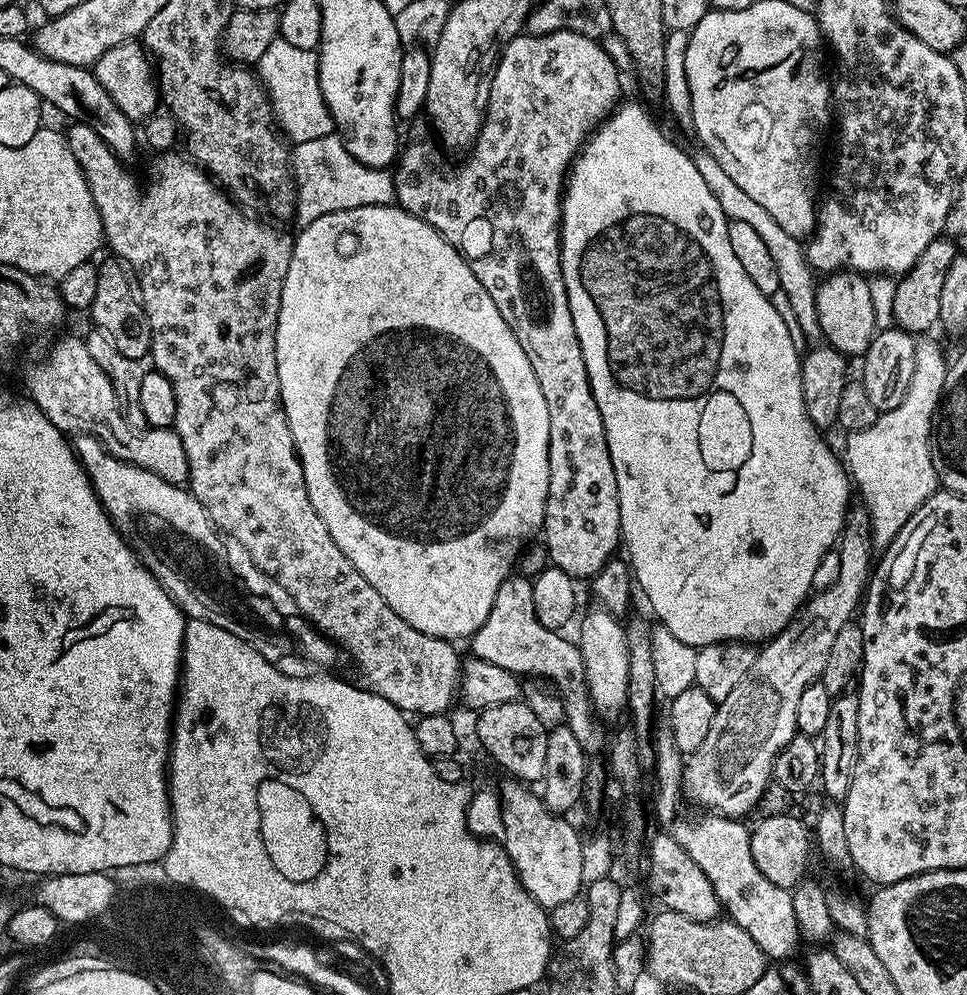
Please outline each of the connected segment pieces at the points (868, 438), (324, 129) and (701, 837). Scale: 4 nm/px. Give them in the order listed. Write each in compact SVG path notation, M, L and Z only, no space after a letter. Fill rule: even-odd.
M924 334L916 341L914 375L910 378L910 386L902 397L902 402L898 402L894 410L879 413L874 426L866 426L866 430L850 432L843 437L845 440L842 460L848 469L855 491L864 499L862 504L868 513L868 524L872 527L872 543L880 550L892 543L892 539L902 530L902 526L906 526L912 515L938 490L932 461L932 433L934 417L937 415L940 401L944 399L944 383L950 360L949 357L944 357L944 352L934 337L932 334Z
M277 38L270 42L266 54L262 54L258 65L258 75L265 92L268 93L268 101L272 104L272 115L283 135L293 145L302 142L310 142L310 138L326 138L333 135L336 123L326 106L326 98L322 98L322 86L318 82L319 55L310 50L302 50L290 42Z
M700 814L689 820L676 820L670 827L670 834L702 866L702 874L710 878L710 886L714 886L714 894L718 894L721 909L727 919L732 920L768 955L769 961L784 962L800 948L802 933L798 918L794 918L794 902L789 889L774 886L758 866L754 866L754 858L750 854L749 825L731 816L719 814Z

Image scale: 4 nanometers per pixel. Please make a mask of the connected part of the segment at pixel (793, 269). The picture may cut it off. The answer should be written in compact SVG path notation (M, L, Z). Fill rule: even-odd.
M703 150L696 152L693 153L692 161L698 169L698 174L705 179L710 192L718 198L718 204L722 207L724 216L727 216L729 220L749 223L761 235L762 242L769 249L770 255L773 256L774 266L777 267L780 291L789 299L794 314L797 315L798 326L802 328L803 337L806 340L816 340L812 342L821 341L823 336L818 323L817 281L814 270L808 264L803 243L797 237L787 234L786 230L783 230L782 226L778 225L778 222L771 218L770 214L758 202L755 202L750 194L739 189L734 183L734 178L718 165L713 155Z

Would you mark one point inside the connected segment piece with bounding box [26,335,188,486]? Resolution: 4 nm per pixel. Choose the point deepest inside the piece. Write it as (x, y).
(72, 390)

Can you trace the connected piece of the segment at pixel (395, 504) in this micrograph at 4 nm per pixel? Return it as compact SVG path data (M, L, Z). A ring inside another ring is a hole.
M375 204L374 206L358 206L354 210L338 210L334 214L322 214L318 222L310 222L299 229L300 237L295 237L290 258L290 270L286 270L286 282L282 286L282 302L278 314L278 326L276 327L276 357L278 358L278 382L280 383L280 400L284 404L284 413L288 419L288 425L292 431L292 437L296 443L296 455L300 457L300 465L304 467L306 478L306 490L310 494L310 502L326 522L326 530L330 530L330 538L338 542L338 550L350 558L350 562L386 598L390 610L398 614L414 630L422 630L422 634L430 634L434 638L442 638L453 642L467 641L486 622L490 610L494 606L494 598L498 594L498 586L507 576L513 575L514 565L519 561L521 552L533 539L532 536L541 531L544 526L544 511L546 510L546 498L550 486L550 410L546 410L546 398L542 394L542 386L538 386L538 378L534 374L534 366L530 366L530 358L526 358L526 350L518 342L514 330L502 318L498 306L494 306L494 298L486 294L482 282L478 282L476 275L470 270L460 252L438 230L434 230L426 222L414 218L409 212L399 206L387 204Z

